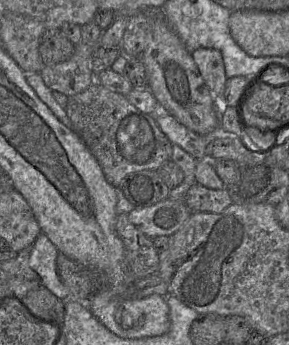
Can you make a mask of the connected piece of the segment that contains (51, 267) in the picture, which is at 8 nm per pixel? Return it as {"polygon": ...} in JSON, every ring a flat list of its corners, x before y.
{"polygon":[[44,233,37,236,32,246,18,252,18,256,28,258,28,265,39,275,42,286,60,300,70,300,69,290,57,274,58,249]]}

